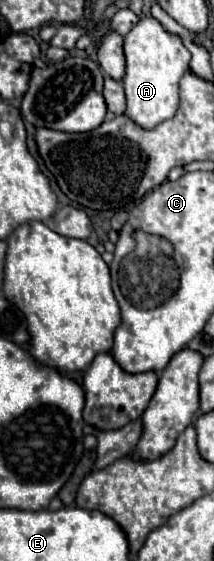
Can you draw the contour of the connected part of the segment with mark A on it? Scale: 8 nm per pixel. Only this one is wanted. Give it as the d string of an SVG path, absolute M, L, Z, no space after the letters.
M144 16L124 36L126 76L122 80L126 90L126 114L142 128L154 128L162 120L168 120L178 110L178 82L188 70L190 52L182 44L178 34L168 32L154 16Z

